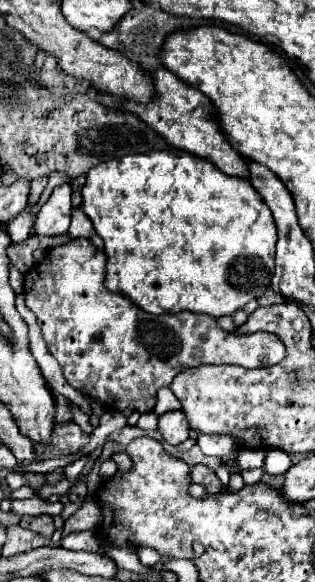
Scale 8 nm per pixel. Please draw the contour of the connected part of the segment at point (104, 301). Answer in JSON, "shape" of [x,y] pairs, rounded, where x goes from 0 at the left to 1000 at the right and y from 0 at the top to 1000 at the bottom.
{"shape":[[[232,412],[200,423],[149,430],[130,454],[111,457],[105,471],[79,478],[79,519],[86,529],[117,543],[137,584],[156,608],[200,632],[206,653],[283,684],[333,694],[340,701],[384,704],[410,715],[422,704],[479,708],[492,701],[498,670],[537,663],[556,643],[638,629],[638,625],[752,625],[778,632],[829,632],[886,625],[911,601],[873,574],[778,574],[746,577],[702,567],[670,543],[625,543],[613,536],[575,536],[575,550],[556,540],[467,540],[429,526],[403,509],[340,502],[333,495],[333,436],[314,433],[289,412]]]}

